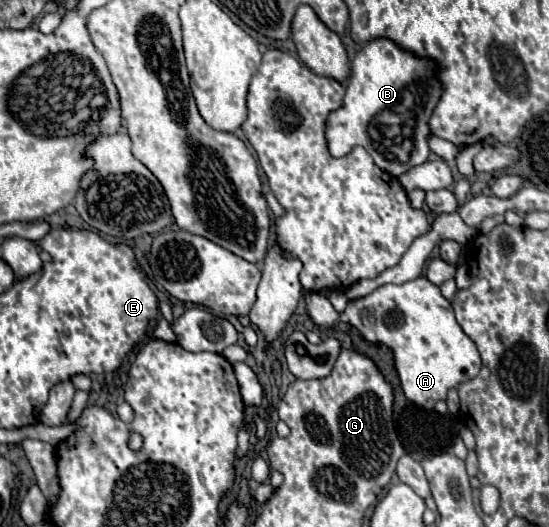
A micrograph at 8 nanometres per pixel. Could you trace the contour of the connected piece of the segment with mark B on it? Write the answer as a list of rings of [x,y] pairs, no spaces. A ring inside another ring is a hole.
[[[374,39],[366,43],[350,65],[342,107],[334,109],[326,119],[330,155],[342,157],[354,147],[364,147],[374,163],[394,177],[422,165],[430,155],[426,145],[430,135],[428,119],[440,99],[440,93],[442,85],[436,81],[436,65],[432,61],[418,59],[388,39]]]

